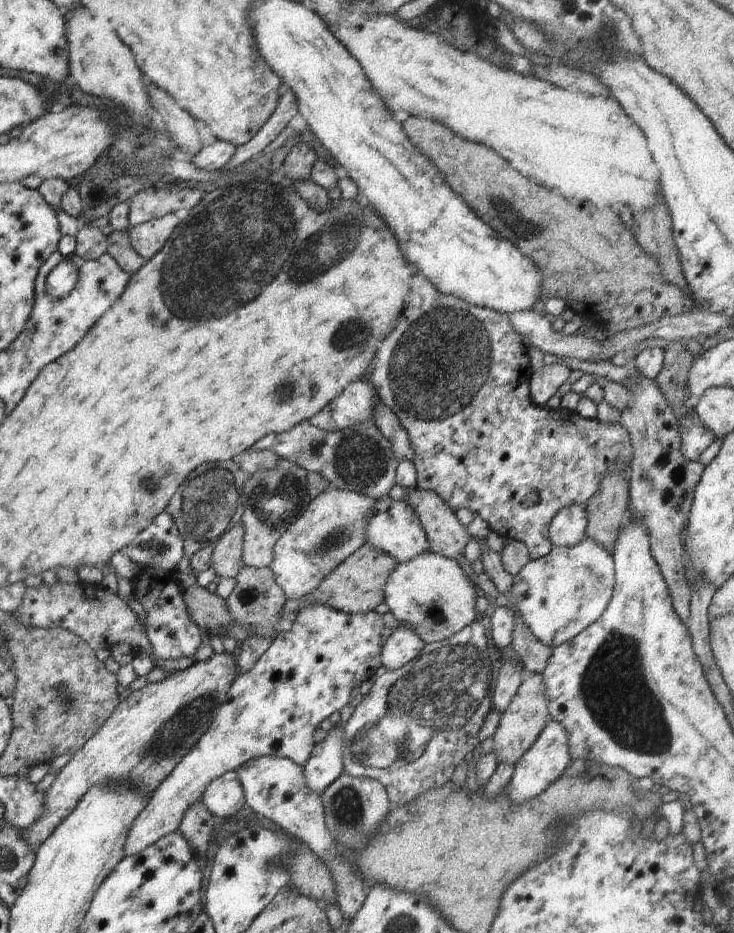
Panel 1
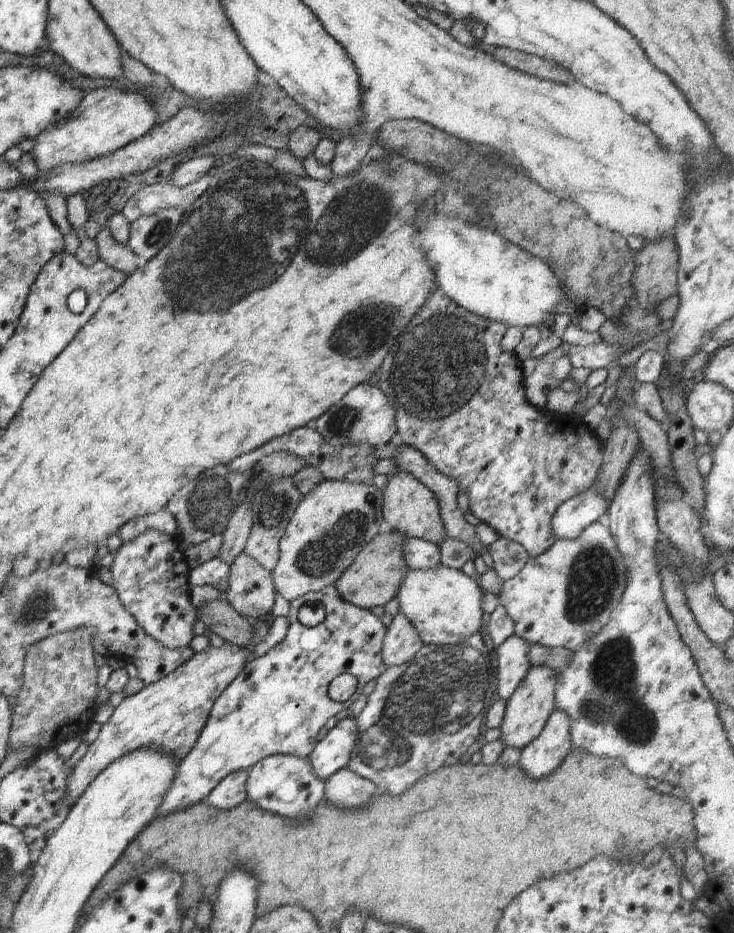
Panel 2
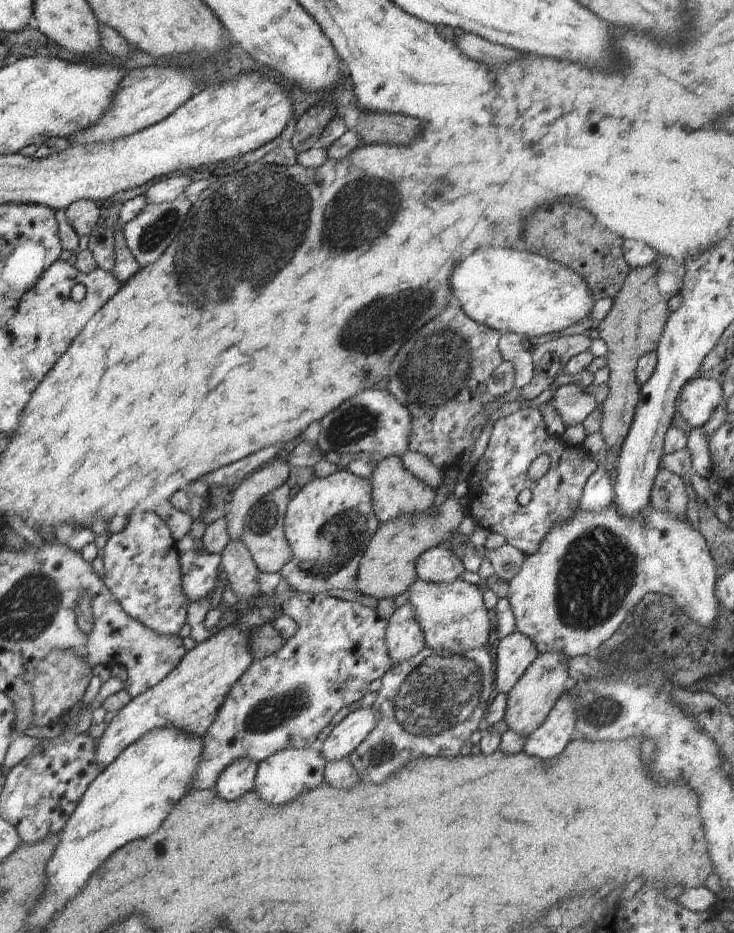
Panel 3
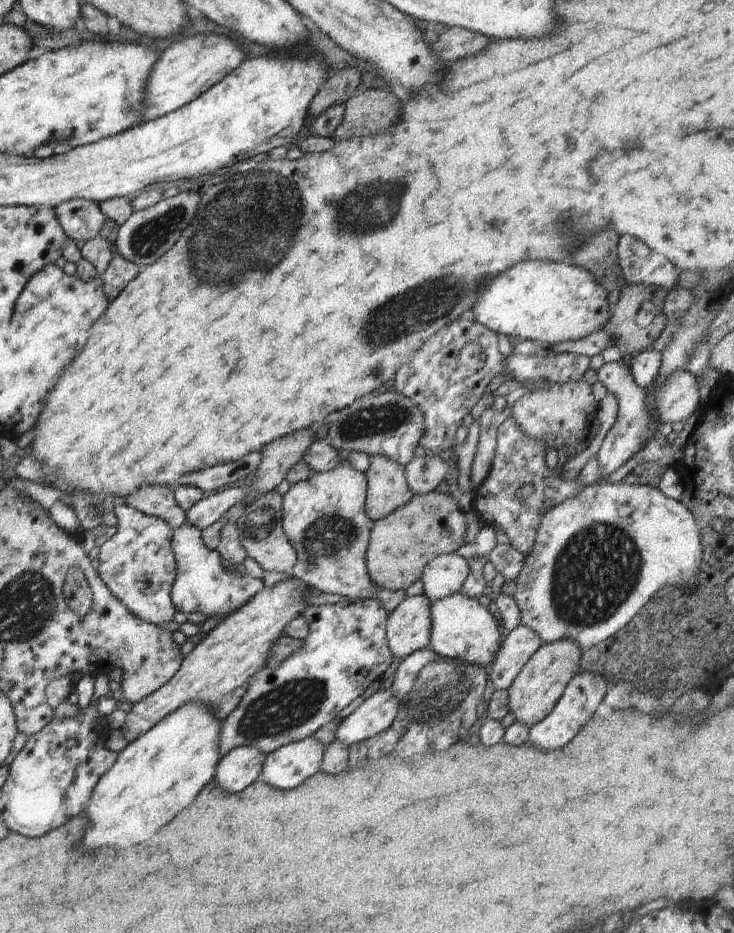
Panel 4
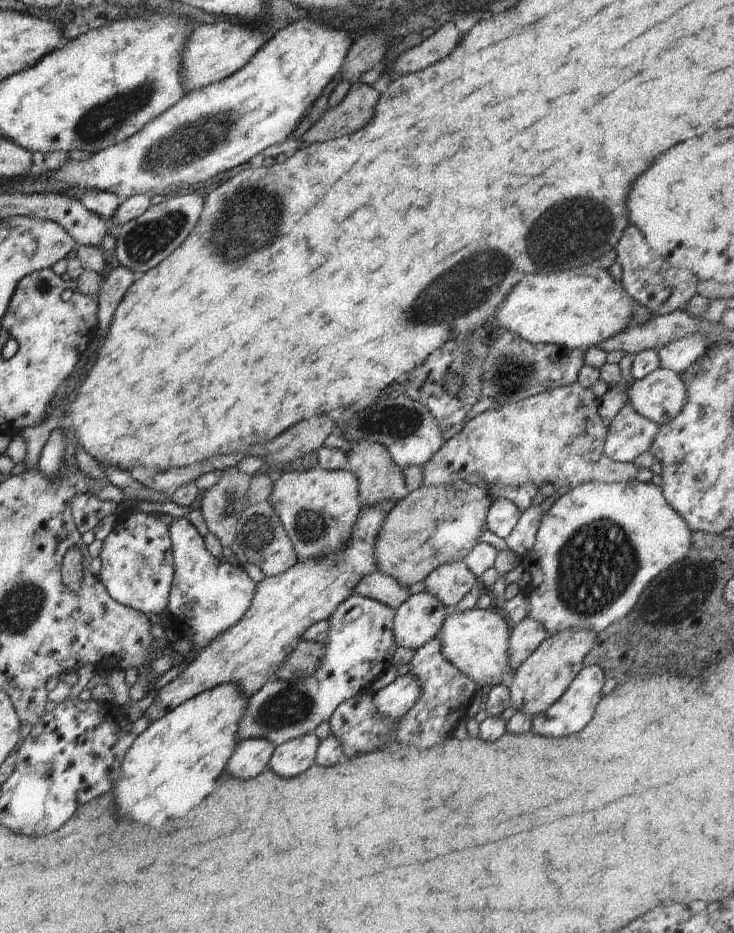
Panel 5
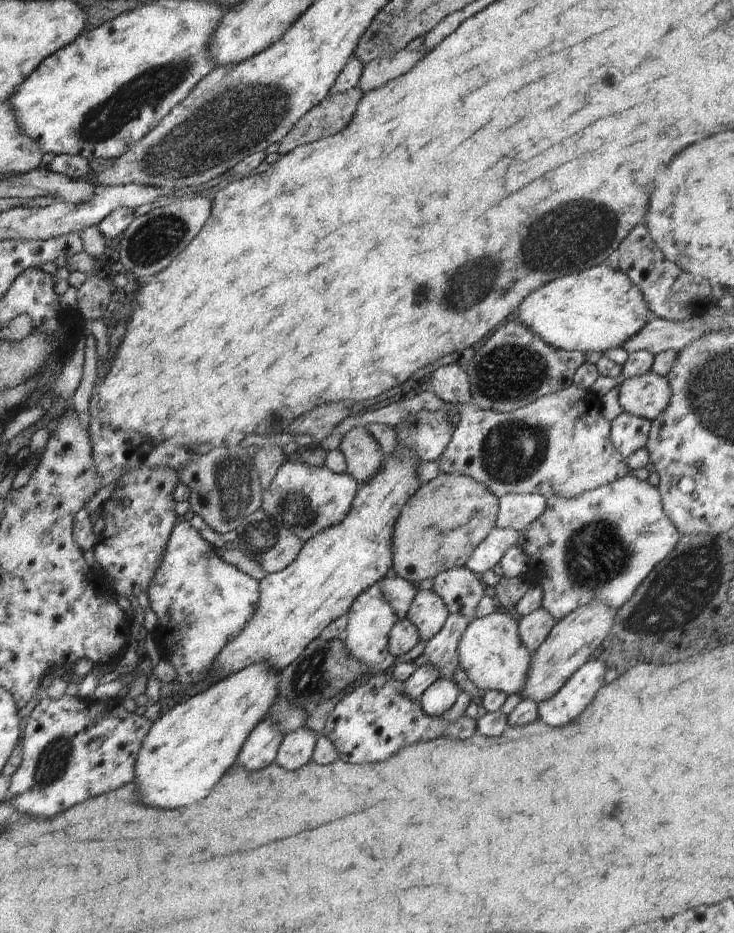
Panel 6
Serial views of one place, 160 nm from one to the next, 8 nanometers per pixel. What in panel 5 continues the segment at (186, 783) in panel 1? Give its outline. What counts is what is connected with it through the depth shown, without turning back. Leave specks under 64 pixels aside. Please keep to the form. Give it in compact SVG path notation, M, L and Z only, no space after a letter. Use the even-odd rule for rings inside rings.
M350 595L336 607L328 620L329 633L324 642L324 654L315 673L304 677L301 681L286 682L278 678L270 679L258 692L255 692L247 700L247 709L239 720L238 741L266 738L277 747L283 742L313 733L323 720L330 720L334 709L342 702L358 693L370 691L374 678L391 664L393 654L398 647L393 635L394 617L395 610L389 606L360 595Z

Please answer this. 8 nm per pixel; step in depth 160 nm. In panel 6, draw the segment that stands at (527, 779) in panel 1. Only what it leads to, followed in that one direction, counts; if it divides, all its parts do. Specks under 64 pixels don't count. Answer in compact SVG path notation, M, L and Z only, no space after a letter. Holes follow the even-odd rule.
M599 660L583 664L554 696L537 704L539 719L554 728L574 721L601 689L606 670Z

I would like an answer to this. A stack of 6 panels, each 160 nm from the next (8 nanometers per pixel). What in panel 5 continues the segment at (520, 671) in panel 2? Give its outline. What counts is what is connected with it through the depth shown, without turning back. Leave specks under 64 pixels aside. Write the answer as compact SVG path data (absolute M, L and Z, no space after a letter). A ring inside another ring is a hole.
M526 617L518 624L513 624L509 638L509 663L514 672L551 634L541 622Z

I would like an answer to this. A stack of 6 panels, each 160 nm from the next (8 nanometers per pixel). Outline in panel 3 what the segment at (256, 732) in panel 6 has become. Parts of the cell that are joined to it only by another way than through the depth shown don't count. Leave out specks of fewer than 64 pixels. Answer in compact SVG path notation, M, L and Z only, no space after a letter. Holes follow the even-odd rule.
M241 758L231 762L217 776L216 784L213 786L214 794L227 801L236 800L243 794L255 790L256 775L257 764L254 761Z

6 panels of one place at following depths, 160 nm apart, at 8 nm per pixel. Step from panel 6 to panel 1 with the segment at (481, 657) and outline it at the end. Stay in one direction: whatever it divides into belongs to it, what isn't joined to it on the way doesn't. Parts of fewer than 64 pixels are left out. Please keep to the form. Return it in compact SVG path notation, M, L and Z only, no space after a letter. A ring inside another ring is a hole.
M423 552L405 563L398 563L383 586L384 602L404 627L413 630L426 645L450 638L477 620L476 598L480 594L473 579L466 576L456 560L438 553Z

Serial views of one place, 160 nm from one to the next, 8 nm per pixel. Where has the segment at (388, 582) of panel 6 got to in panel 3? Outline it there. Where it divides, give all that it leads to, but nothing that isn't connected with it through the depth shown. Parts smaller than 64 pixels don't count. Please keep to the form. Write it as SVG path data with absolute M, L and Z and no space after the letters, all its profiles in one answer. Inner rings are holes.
M348 470L314 478L293 495L283 531L291 546L291 561L280 572L292 590L317 595L328 590L357 590L357 570L379 525L373 511L372 485Z

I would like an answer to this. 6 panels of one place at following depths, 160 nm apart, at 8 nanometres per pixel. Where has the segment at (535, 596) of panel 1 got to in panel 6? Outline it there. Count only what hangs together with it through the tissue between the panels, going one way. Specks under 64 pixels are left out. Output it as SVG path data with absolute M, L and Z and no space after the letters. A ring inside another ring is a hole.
M628 473L626 476L611 482L610 484L595 488L594 490L573 496L570 498L560 497L558 495L547 498L546 510L530 523L530 528L522 532L516 542L516 546L524 551L529 558L528 574L534 574L534 584L540 584L543 590L543 599L541 606L544 607L555 619L561 620L567 617L575 608L580 605L588 605L592 601L604 601L611 609L616 610L616 606L622 606L628 602L628 598L634 594L638 584L650 574L650 571L658 562L662 562L674 544L678 542L678 536L682 536L677 528L670 522L670 519L664 512L660 491L648 483L638 479L638 477Z

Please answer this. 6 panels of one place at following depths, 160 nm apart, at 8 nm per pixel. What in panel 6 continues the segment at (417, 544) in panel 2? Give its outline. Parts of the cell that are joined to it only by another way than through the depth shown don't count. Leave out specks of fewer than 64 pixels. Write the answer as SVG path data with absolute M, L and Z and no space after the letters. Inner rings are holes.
M465 566L439 572L433 581L433 591L442 597L449 612L470 617L471 620L475 617L478 602L490 593L481 578Z

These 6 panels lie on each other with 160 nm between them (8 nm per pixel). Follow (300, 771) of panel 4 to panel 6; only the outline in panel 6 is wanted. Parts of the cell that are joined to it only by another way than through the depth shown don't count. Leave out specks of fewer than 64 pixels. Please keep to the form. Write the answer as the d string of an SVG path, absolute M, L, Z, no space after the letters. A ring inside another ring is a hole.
M302 725L295 731L284 734L275 763L286 770L303 767L311 761L316 743L316 732Z

